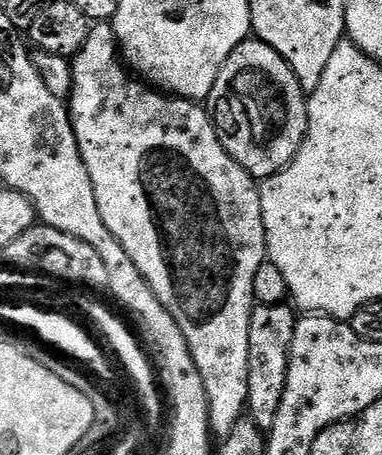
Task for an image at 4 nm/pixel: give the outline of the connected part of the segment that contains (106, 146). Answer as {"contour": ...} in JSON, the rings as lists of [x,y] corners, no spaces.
{"contour":[[[96,22],[92,26],[85,45],[73,57],[69,114],[73,133],[77,137],[77,145],[81,149],[81,157],[85,161],[85,169],[89,169],[89,181],[93,181],[93,197],[97,197],[97,209],[101,209],[101,221],[105,221],[109,233],[113,233],[113,237],[121,241],[129,257],[133,257],[133,265],[141,269],[145,281],[149,281],[161,305],[169,309],[173,321],[177,321],[181,333],[185,333],[187,344],[193,353],[193,361],[205,381],[207,404],[211,409],[212,432],[219,437],[231,435],[235,426],[244,418],[249,397],[249,381],[247,380],[249,377],[249,321],[255,303],[253,277],[257,277],[257,269],[261,269],[262,263],[268,260],[267,234],[265,221],[261,217],[259,183],[245,169],[241,169],[241,165],[228,153],[225,145],[221,145],[215,123],[206,106],[189,99],[168,95],[129,74],[121,58],[115,28],[110,22]]]}

